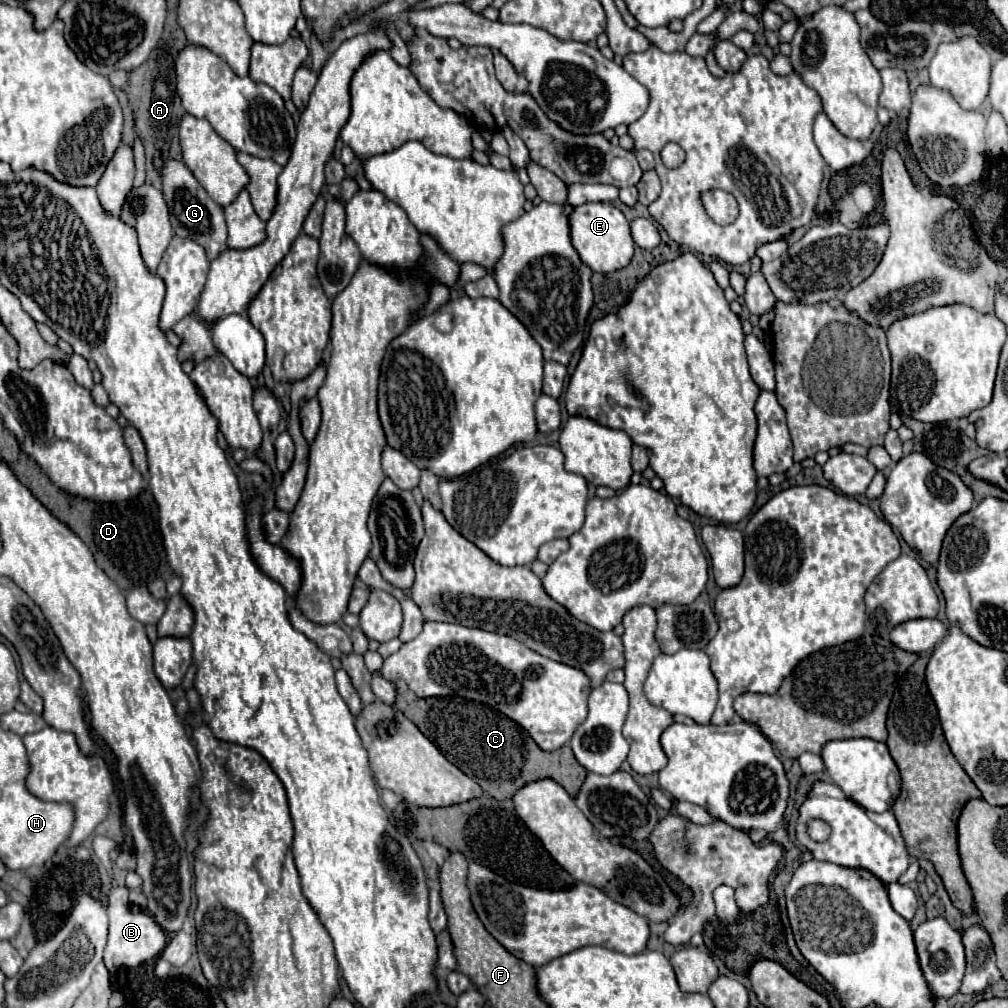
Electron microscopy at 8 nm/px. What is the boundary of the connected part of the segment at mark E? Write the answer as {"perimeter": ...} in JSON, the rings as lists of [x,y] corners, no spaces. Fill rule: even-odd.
{"perimeter":[[[586,203],[574,209],[570,215],[570,235],[572,245],[578,251],[580,259],[598,273],[612,273],[630,265],[634,257],[636,243],[630,235],[630,223],[624,213],[610,203]]]}

